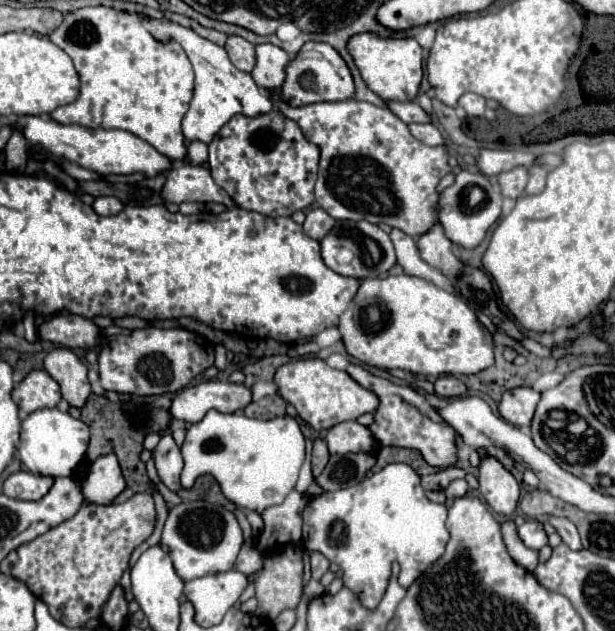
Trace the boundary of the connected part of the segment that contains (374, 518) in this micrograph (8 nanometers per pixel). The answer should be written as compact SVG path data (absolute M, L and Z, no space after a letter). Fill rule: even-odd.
M388 464L378 474L364 478L356 486L324 492L312 498L304 510L302 544L308 552L320 552L330 562L338 564L344 586L358 596L364 608L374 610L388 588L394 560L400 562L400 586L410 586L432 562L436 562L436 558L440 558L440 554L444 554L444 546L448 542L448 530L444 526L446 512L444 504L436 504L426 498L424 488L420 486L420 476L414 468L408 464Z

